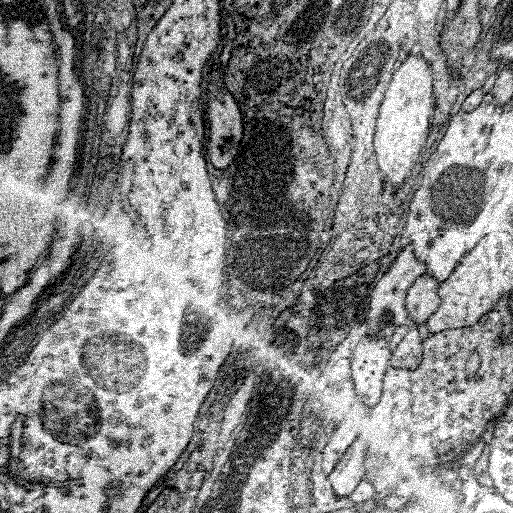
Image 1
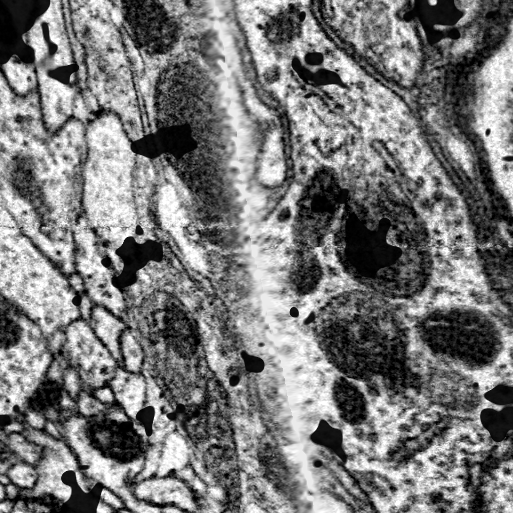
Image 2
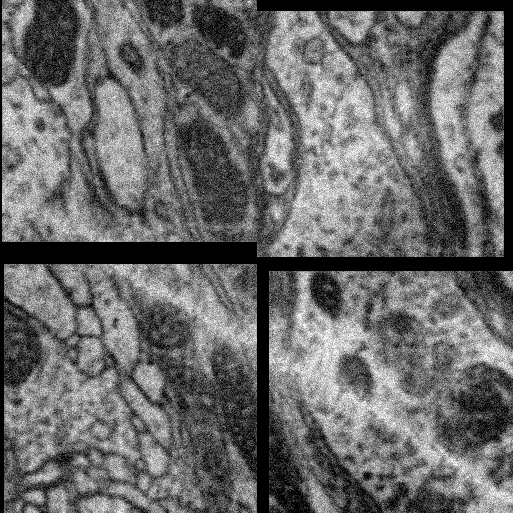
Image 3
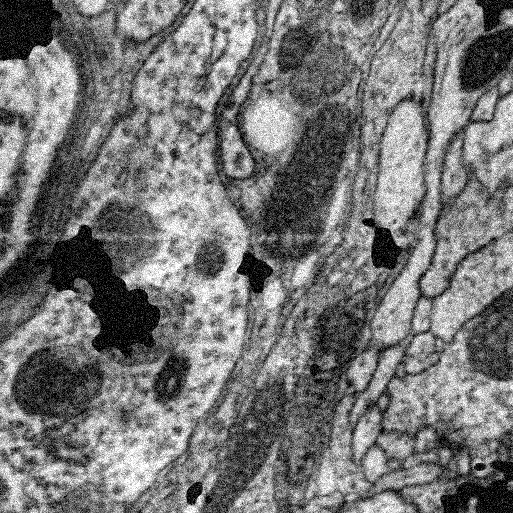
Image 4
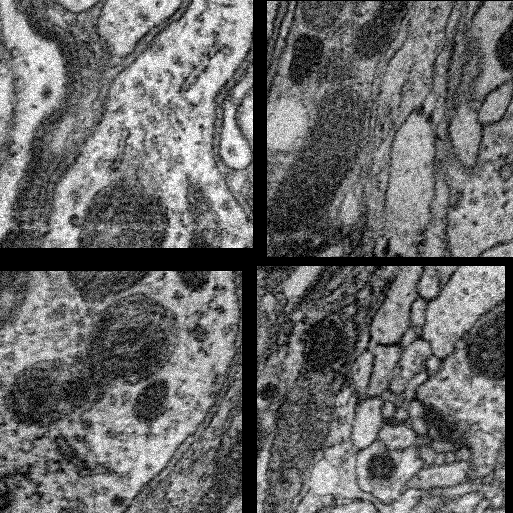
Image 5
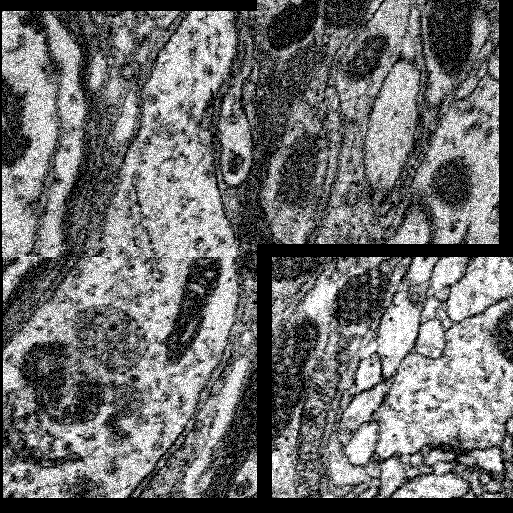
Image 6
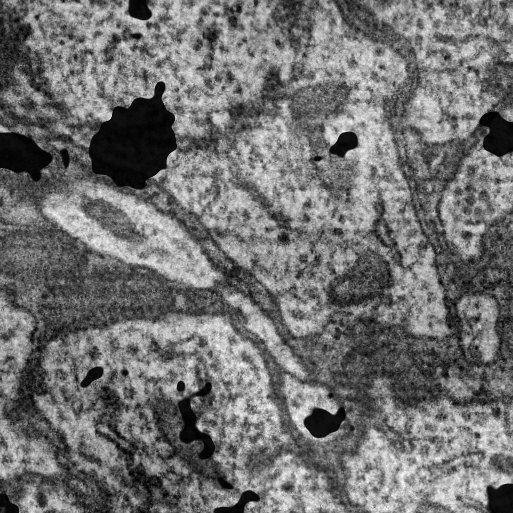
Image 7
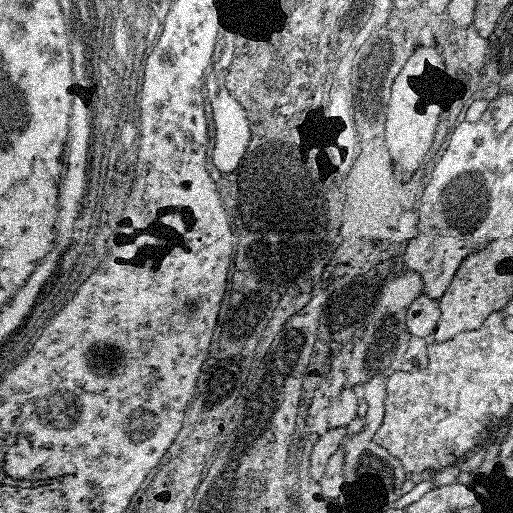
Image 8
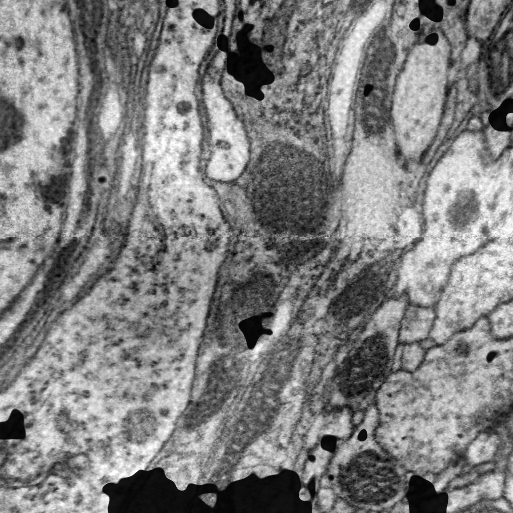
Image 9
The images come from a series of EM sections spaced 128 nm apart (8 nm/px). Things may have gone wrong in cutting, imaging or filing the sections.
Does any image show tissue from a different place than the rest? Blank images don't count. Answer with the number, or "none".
7

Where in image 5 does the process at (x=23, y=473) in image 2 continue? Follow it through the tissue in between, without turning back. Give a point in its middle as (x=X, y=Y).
(x=464, y=507)

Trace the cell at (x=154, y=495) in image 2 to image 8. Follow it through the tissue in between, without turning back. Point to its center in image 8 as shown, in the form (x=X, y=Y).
(x=438, y=503)

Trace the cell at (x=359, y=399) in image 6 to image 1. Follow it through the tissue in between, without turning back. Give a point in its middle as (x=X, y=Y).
(x=345, y=437)

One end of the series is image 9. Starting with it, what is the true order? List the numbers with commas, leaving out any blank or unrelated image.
9, 8, 1, 6, 3, 4, 5, 2

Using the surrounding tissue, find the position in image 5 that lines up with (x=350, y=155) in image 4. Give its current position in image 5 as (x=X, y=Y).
(x=360, y=156)

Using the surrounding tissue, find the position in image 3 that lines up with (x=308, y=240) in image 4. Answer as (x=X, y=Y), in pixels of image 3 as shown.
(x=215, y=230)

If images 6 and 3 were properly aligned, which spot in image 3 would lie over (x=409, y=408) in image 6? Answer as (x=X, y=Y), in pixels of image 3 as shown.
(x=113, y=425)

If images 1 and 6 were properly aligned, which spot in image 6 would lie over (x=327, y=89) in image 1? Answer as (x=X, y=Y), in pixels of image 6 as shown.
(x=319, y=81)

